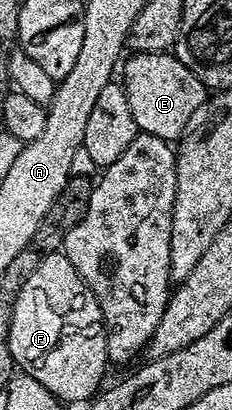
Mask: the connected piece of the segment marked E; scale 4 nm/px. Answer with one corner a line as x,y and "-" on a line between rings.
172,53
131,54
125,60
126,79
124,86
132,117
139,132
155,135
167,141
181,140
184,132
191,126
196,109
200,109
208,98
208,88

